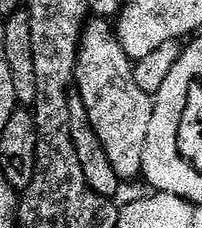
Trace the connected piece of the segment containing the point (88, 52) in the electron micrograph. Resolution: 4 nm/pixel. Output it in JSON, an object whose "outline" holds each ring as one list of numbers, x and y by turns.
{"outline":[[93,17,84,23,84,35,80,38,80,58,76,62,75,81,80,86,80,98,84,101,84,110,88,113,88,122,96,133,96,138,105,146,105,154,112,170,120,178,137,178,142,174,142,152,146,144,146,136,150,132,150,120,154,98,147,94,136,83,136,74,132,71,133,59,122,48,122,44,116,38,113,23,107,18]]}

